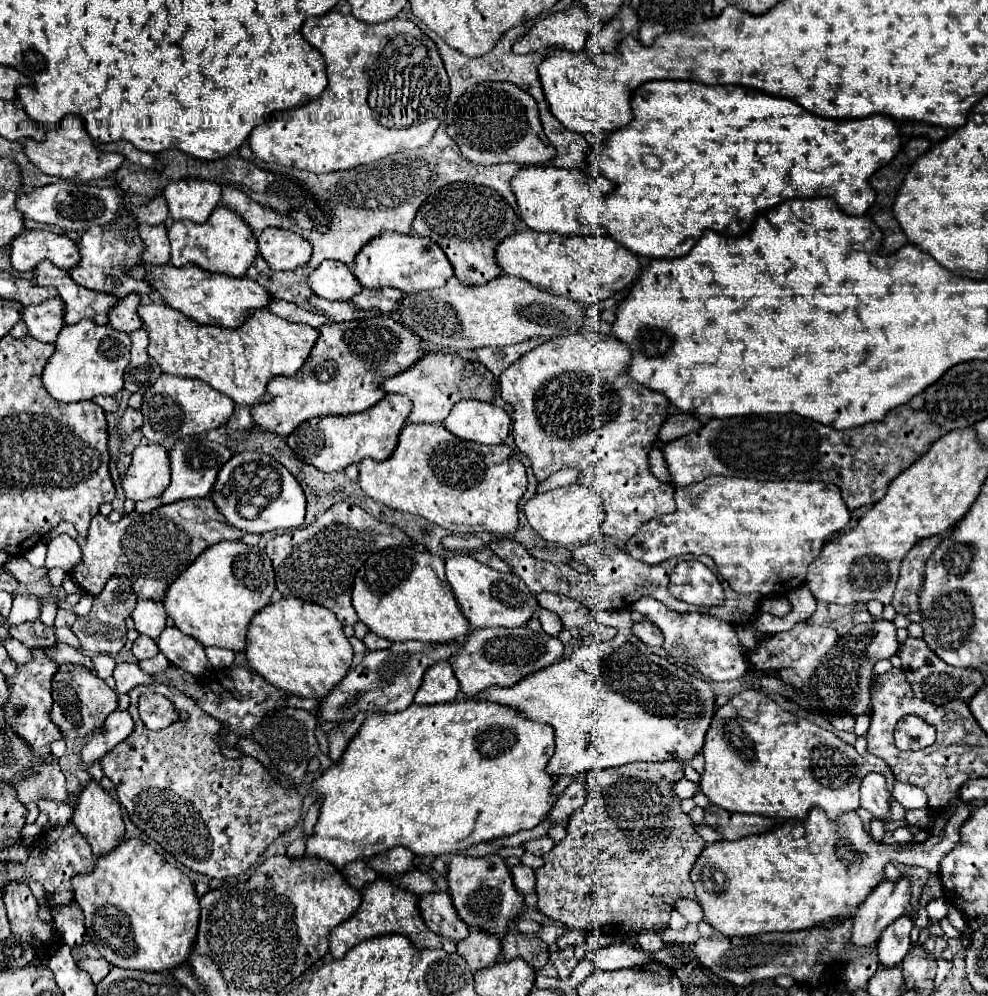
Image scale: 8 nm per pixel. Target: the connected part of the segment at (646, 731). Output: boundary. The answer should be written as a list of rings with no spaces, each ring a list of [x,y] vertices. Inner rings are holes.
[[[620,628],[618,634],[608,642],[576,648],[568,658],[522,678],[516,682],[516,686],[492,686],[482,690],[474,696],[474,700],[508,706],[528,716],[528,720],[554,726],[556,752],[546,766],[546,772],[552,778],[574,778],[580,772],[584,774],[594,768],[616,768],[636,760],[656,762],[668,760],[672,756],[690,760],[696,752],[702,750],[706,730],[716,710],[714,694],[708,682],[684,672],[676,664],[670,664],[666,658],[656,656],[632,634],[630,628]]]

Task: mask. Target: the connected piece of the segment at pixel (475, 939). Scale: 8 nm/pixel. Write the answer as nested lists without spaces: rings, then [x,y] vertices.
[[[470,930],[468,938],[456,944],[458,954],[462,954],[472,970],[486,968],[494,964],[500,956],[500,936],[498,934],[480,934],[480,930]]]

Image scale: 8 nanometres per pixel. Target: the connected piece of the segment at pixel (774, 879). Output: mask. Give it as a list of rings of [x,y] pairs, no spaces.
[[[812,808],[804,818],[806,836],[794,840],[790,830],[794,822],[786,820],[764,834],[752,834],[740,840],[720,840],[708,844],[698,856],[690,870],[690,880],[694,882],[696,900],[704,910],[704,920],[724,936],[754,936],[762,932],[796,932],[816,924],[826,924],[832,920],[842,920],[856,912],[864,898],[874,890],[874,886],[884,878],[884,866],[892,860],[904,864],[918,864],[930,872],[938,872],[940,860],[956,846],[960,840],[960,816],[950,816],[940,836],[930,836],[922,844],[888,846],[876,844],[864,830],[858,810],[840,814],[840,818],[830,820],[824,810]]]

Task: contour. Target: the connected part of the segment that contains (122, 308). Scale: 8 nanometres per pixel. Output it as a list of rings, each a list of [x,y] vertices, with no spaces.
[[[128,294],[126,298],[118,300],[118,304],[108,312],[108,318],[110,318],[110,324],[116,328],[116,330],[122,330],[126,334],[142,328],[142,320],[138,318],[136,314],[136,308],[138,308],[138,294]]]

